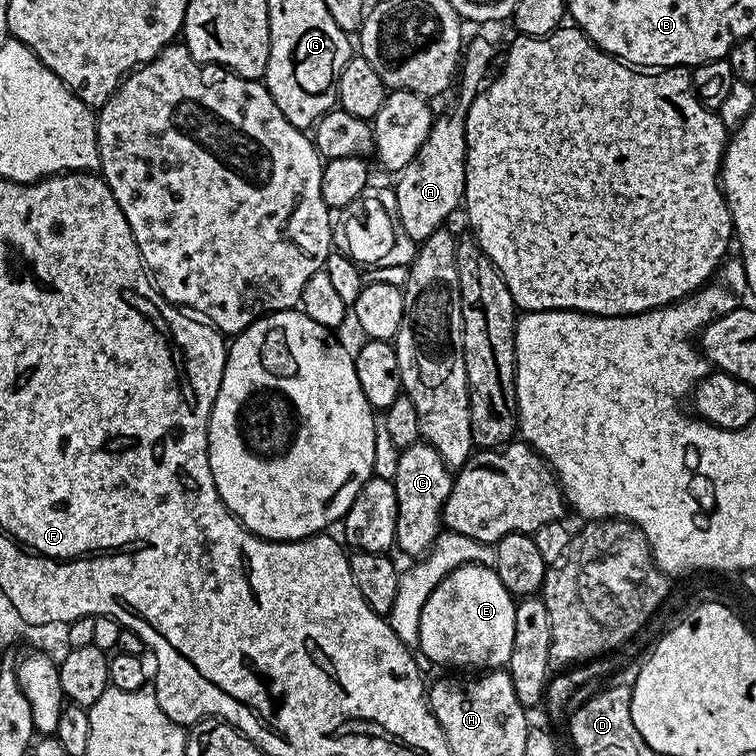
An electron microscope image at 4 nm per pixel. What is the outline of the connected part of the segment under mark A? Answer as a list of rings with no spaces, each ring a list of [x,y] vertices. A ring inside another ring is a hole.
[[[471,40],[467,41],[463,49],[462,63],[458,69],[461,108],[444,112],[441,116],[439,113],[433,119],[426,142],[422,142],[418,154],[414,154],[414,158],[410,158],[407,166],[398,173],[397,180],[400,181],[394,184],[400,225],[402,230],[406,230],[408,237],[417,242],[430,238],[430,234],[445,227],[444,219],[455,208],[461,207],[464,198],[464,158],[468,154],[464,137],[464,113],[472,105],[480,89],[487,85],[498,60],[498,52],[496,56],[496,48],[490,41]]]

